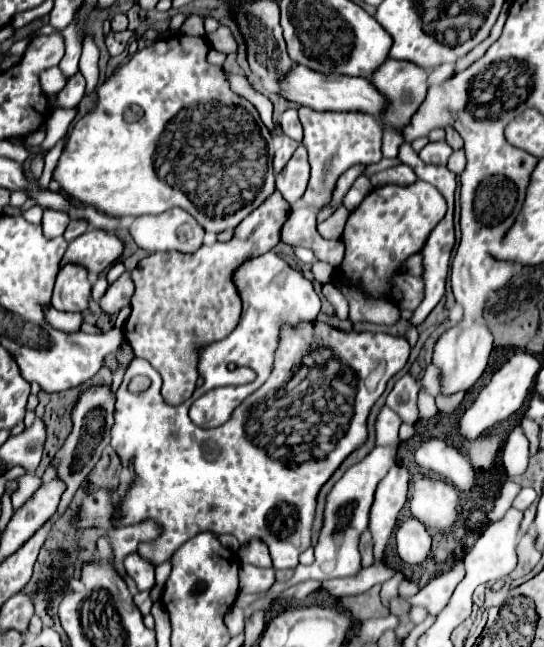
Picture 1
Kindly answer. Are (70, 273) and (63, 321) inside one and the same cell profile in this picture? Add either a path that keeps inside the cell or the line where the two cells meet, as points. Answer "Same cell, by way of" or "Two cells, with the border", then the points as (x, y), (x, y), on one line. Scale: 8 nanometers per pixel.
Two cells, with the border (51, 306), (54, 309), (57, 309), (58, 311), (84, 313)

